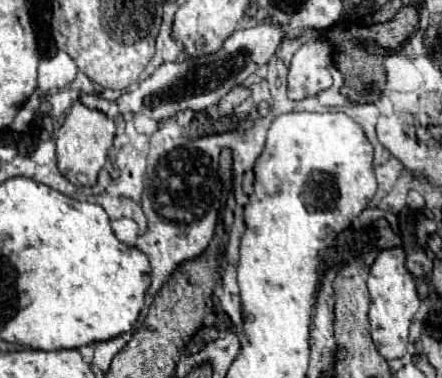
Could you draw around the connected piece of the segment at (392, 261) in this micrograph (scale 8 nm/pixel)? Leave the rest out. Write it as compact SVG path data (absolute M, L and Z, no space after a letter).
M403 249L381 251L371 267L367 287L371 293L371 307L369 307L369 323L371 323L371 337L377 345L377 351L385 359L397 359L405 355L407 347L407 333L413 315L419 309L419 297L415 291L415 279L405 267L405 253Z

